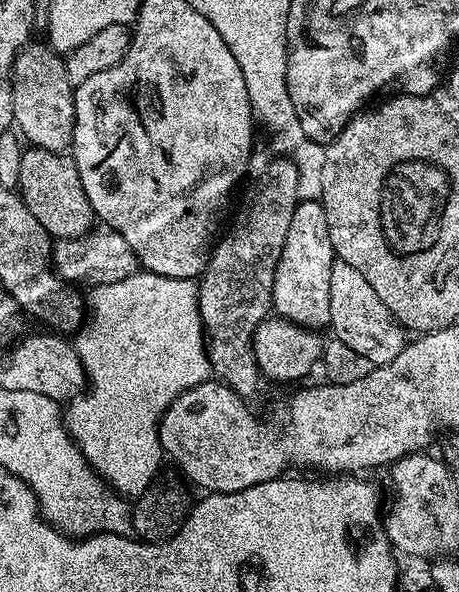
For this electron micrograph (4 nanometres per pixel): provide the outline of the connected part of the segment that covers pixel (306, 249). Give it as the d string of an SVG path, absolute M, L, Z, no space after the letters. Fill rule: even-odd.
M299 201L293 220L289 220L289 236L285 236L285 248L273 280L271 305L274 313L309 330L322 331L330 327L329 272L336 260L335 249L329 240L329 220L325 220L322 201Z

